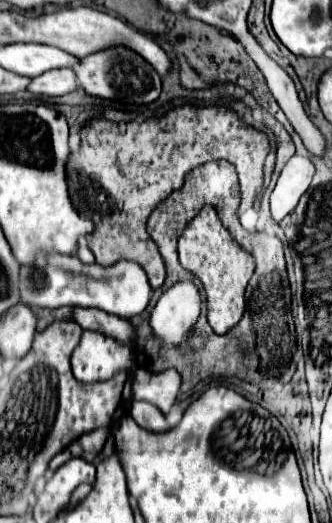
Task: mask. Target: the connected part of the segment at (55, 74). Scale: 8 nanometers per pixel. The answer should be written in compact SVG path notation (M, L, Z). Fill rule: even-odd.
M52 69L34 77L26 91L30 91L32 95L56 97L56 95L66 95L76 87L78 87L76 75L72 73L72 69Z

